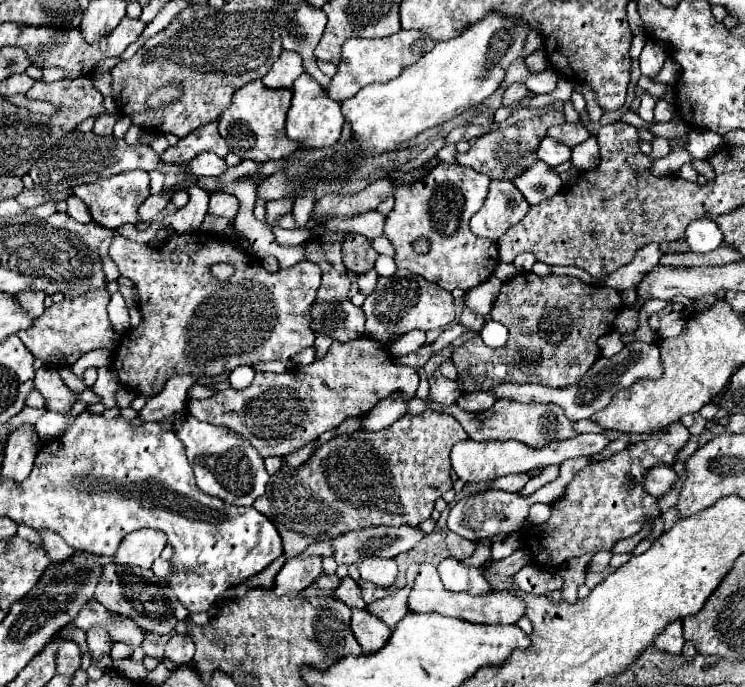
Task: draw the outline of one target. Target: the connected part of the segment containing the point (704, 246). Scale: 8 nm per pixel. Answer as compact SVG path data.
M693 219L685 229L685 241L689 243L691 251L695 253L707 253L711 249L717 249L717 245L723 241L723 233L711 219Z

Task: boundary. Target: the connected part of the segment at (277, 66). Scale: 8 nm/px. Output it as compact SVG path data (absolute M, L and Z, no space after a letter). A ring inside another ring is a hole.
M283 51L281 57L273 63L273 67L267 71L267 75L261 79L265 87L271 89L281 89L281 87L291 87L293 81L303 73L301 57L299 53L293 51Z

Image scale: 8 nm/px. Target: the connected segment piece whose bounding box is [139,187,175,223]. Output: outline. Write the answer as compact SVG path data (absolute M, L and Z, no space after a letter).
M171 187L167 193L159 193L159 195L149 195L145 199L145 203L139 207L139 223L151 223L151 219L165 209L165 205L171 201L175 187Z

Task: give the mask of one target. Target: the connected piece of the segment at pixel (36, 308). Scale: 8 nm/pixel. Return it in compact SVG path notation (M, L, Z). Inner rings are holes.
M21 291L17 297L19 297L19 303L23 303L23 307L29 313L35 313L35 317L43 315L43 311L45 311L43 301L45 301L47 293L43 293L43 291Z

